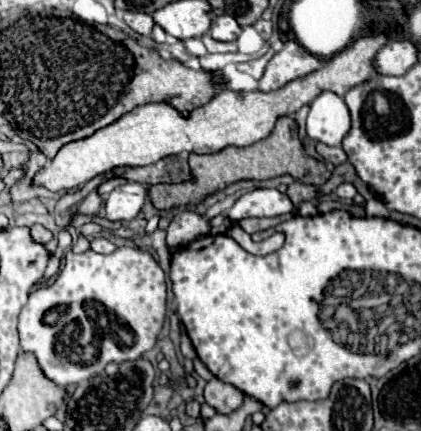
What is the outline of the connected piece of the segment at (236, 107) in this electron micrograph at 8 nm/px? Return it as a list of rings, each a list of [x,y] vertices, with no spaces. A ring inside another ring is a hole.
[[[384,34],[362,36],[356,42],[352,42],[346,50],[326,60],[322,68],[318,68],[316,72],[292,80],[276,92],[222,90],[208,104],[194,108],[190,116],[180,116],[166,102],[136,106],[110,126],[96,130],[90,138],[82,138],[78,142],[68,142],[66,146],[62,146],[58,154],[50,160],[50,164],[46,164],[34,174],[32,184],[44,186],[52,192],[72,190],[80,184],[86,184],[94,176],[118,166],[148,166],[170,154],[214,154],[226,146],[250,146],[266,138],[280,116],[294,114],[304,104],[310,104],[320,92],[330,90],[338,96],[344,96],[350,88],[366,82],[370,74],[374,74],[372,58],[380,50],[380,46],[386,44],[386,40],[388,38]]]

